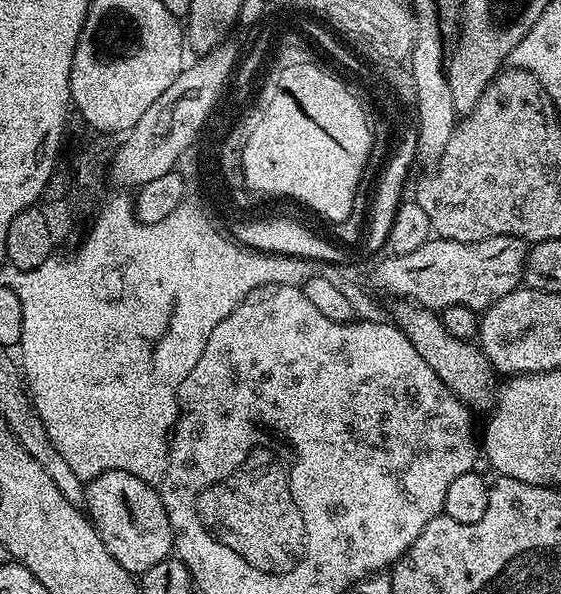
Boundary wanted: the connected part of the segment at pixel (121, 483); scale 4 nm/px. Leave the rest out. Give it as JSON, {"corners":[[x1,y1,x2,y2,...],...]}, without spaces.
{"corners":[[109,470,100,476,89,479,86,482,85,513,93,522,96,532,104,548,112,552,116,564,124,568,128,573,140,576,152,568,152,564,160,564,160,560,171,557,174,549,174,537,172,536,172,524,168,524,168,512,164,512,162,495,151,483,140,480,140,476,132,476,132,472,120,472]]}

